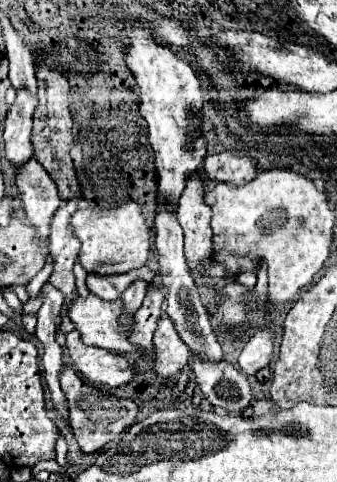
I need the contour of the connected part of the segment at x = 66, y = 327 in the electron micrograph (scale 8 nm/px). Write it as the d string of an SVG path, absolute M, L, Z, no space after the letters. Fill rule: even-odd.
M66 300L62 305L62 309L61 309L62 323L61 325L59 325L59 331L61 331L61 333L65 333L65 335L67 335L67 333L71 333L71 331L75 329L75 325L71 323L71 319L69 319L69 315L67 312L69 305L70 305L70 301Z

